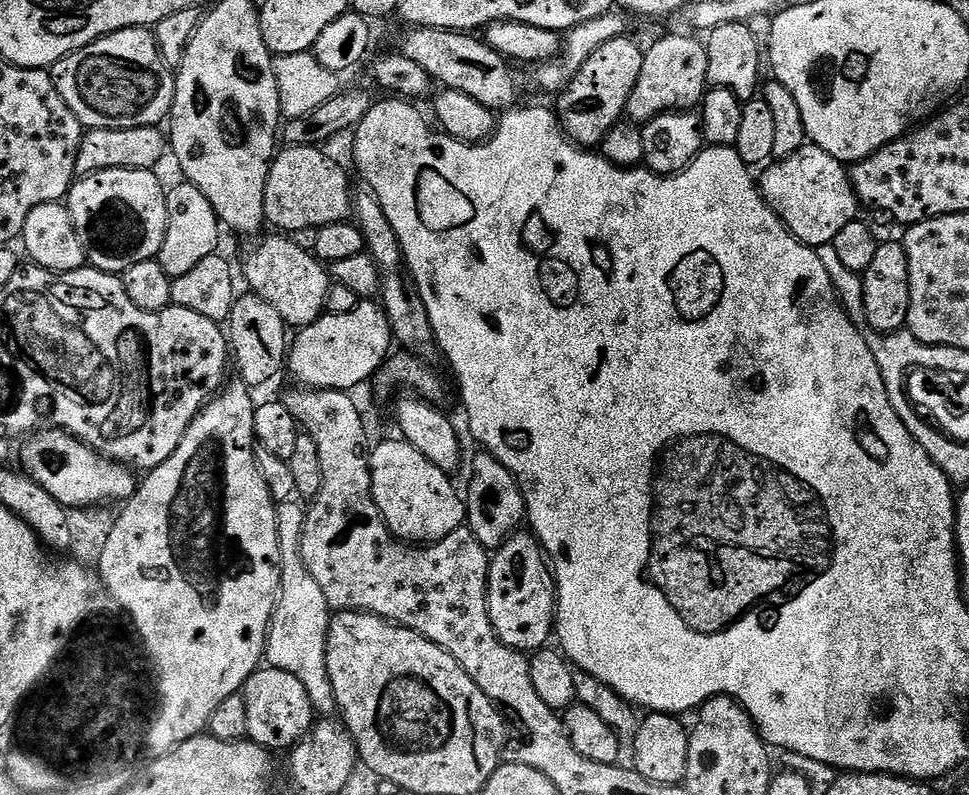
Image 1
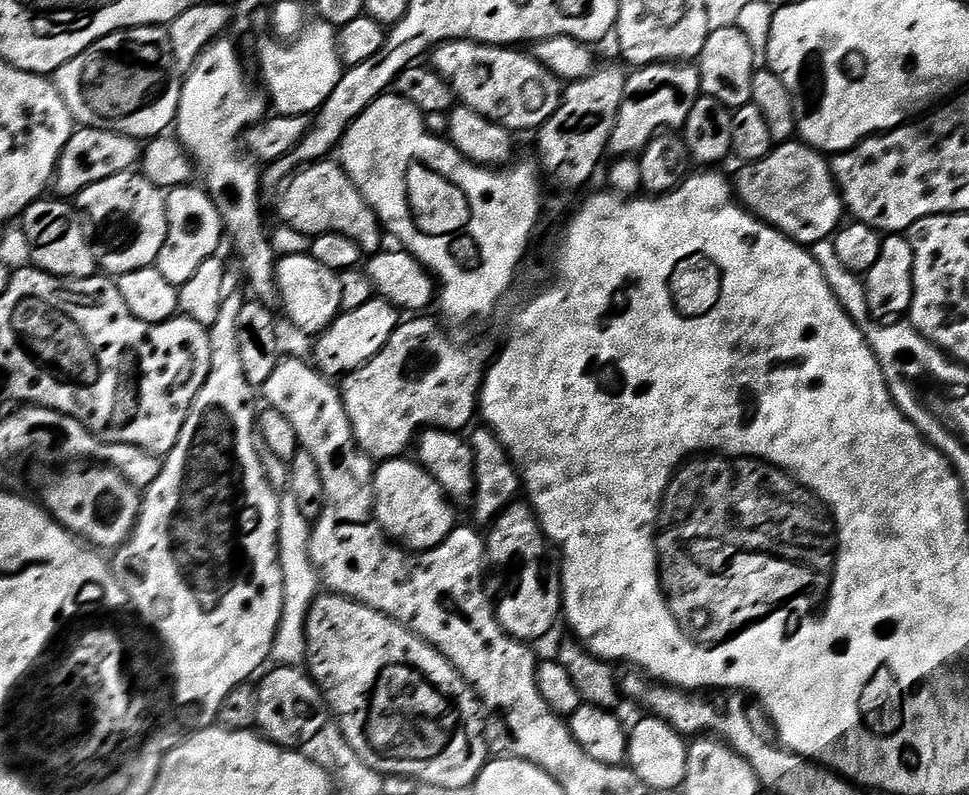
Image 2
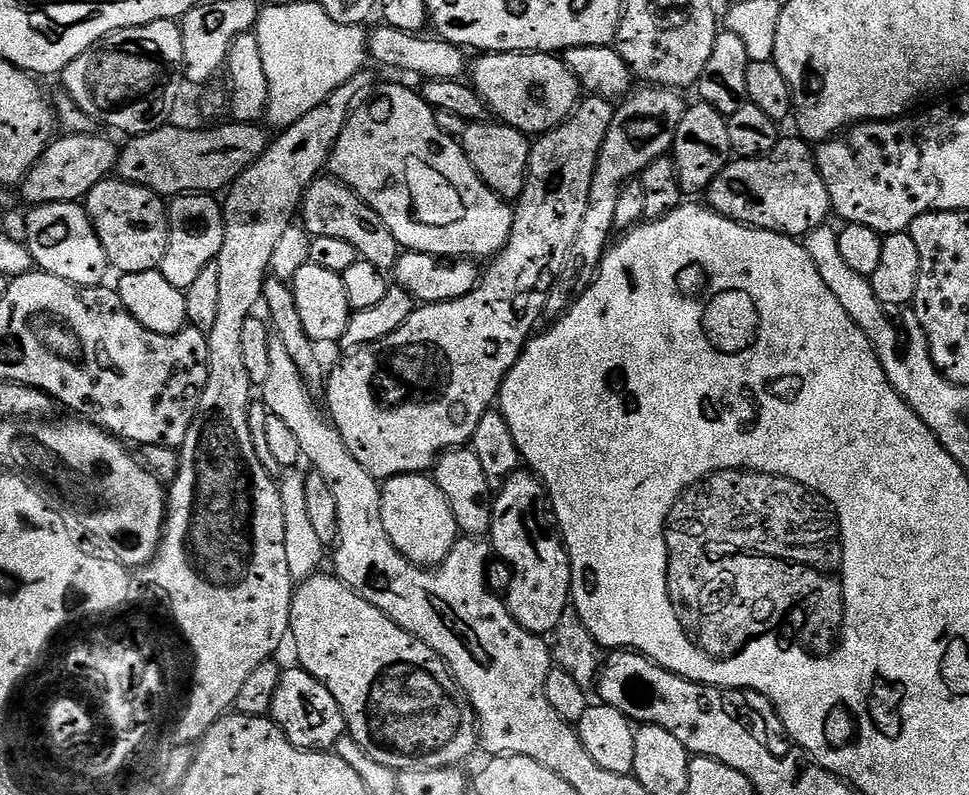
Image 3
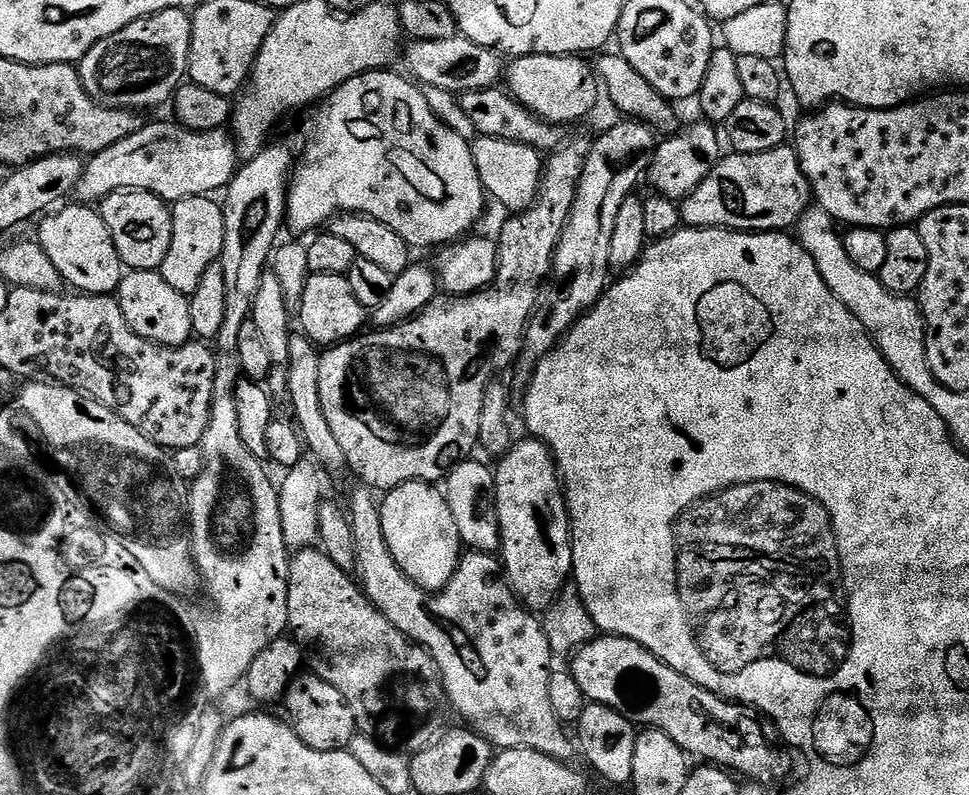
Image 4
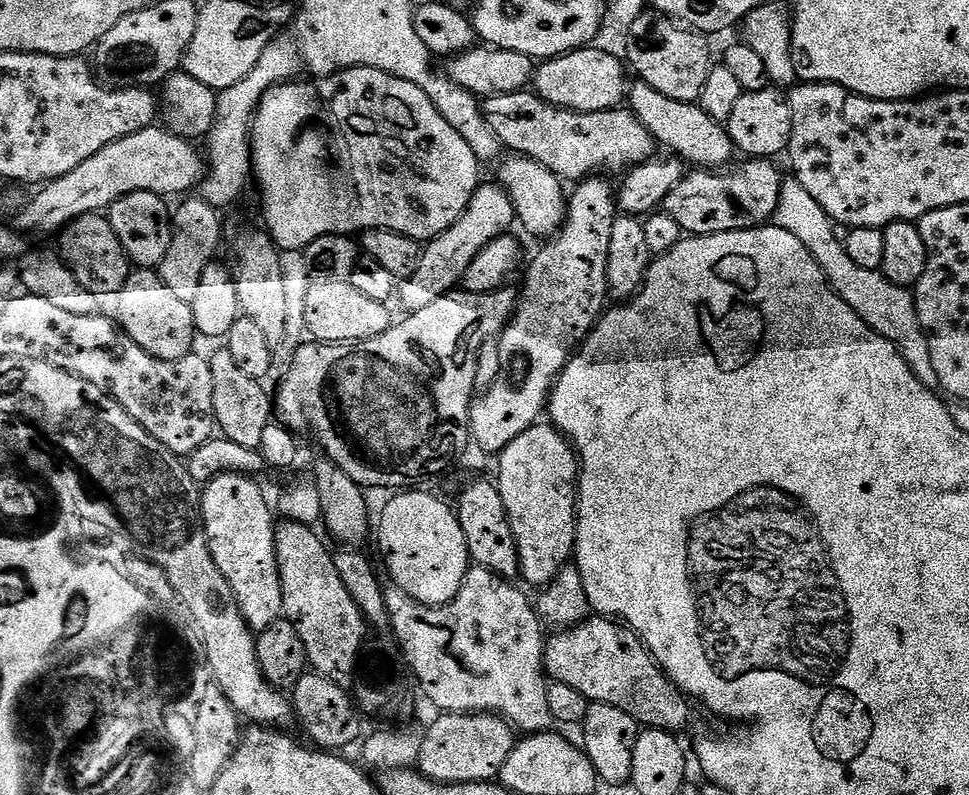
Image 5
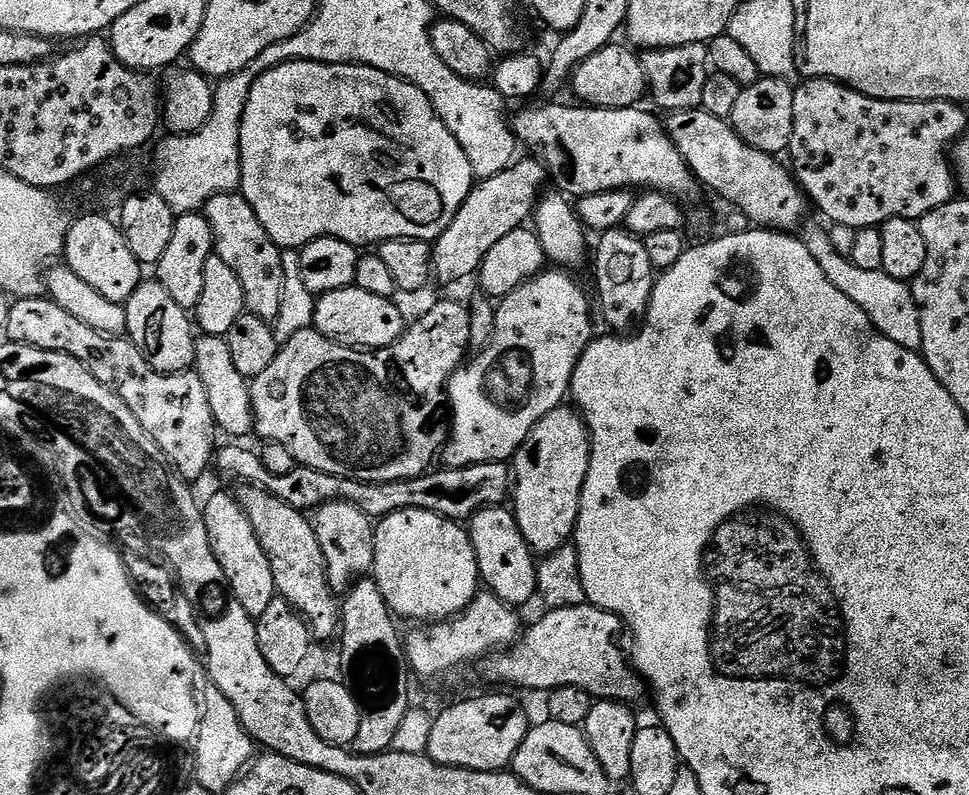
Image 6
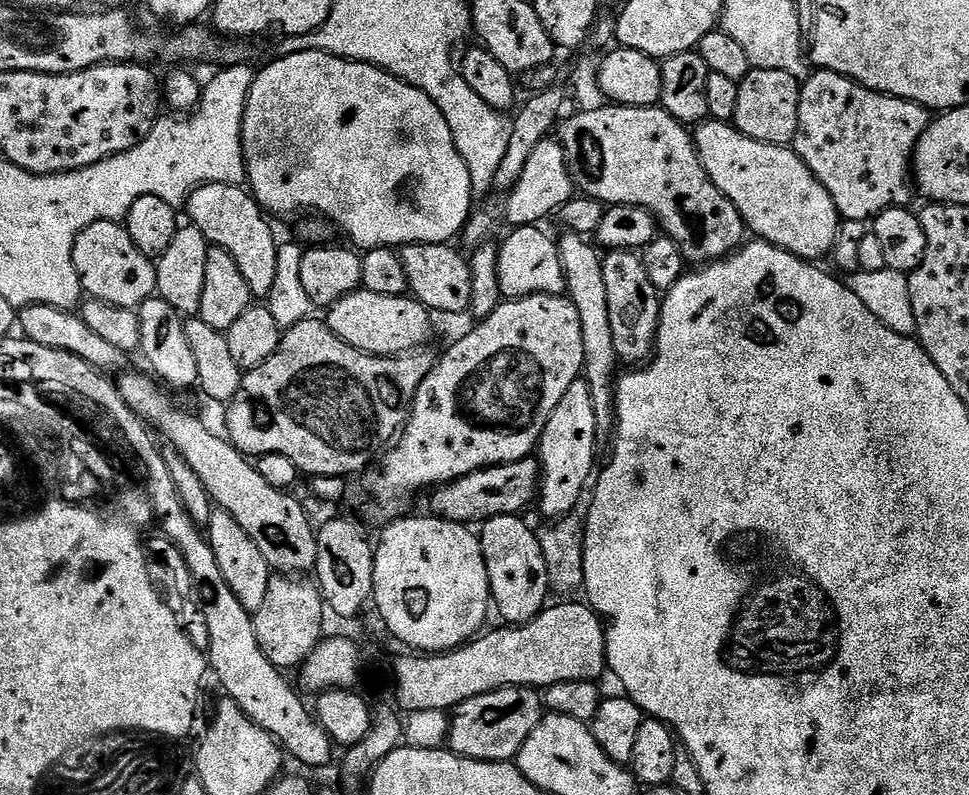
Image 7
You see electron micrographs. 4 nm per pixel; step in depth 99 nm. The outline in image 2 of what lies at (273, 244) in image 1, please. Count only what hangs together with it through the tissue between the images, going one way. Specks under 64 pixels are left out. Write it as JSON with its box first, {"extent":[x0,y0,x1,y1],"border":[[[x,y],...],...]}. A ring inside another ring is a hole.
{"extent":[276,254,342,338],"border":[[[310,254],[301,256],[280,256],[276,262],[276,281],[280,290],[280,308],[288,320],[309,338],[327,332],[342,311],[342,282],[340,273],[322,266]]]}

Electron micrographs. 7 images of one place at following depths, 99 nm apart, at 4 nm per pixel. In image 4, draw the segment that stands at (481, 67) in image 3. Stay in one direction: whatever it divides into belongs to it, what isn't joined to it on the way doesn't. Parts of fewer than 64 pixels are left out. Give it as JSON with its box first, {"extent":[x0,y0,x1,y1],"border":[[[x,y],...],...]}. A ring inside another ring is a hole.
{"extent":[507,55,602,126],"border":[[[579,55],[571,56],[518,56],[507,65],[507,91],[526,110],[541,116],[551,124],[569,126],[575,120],[588,116],[596,99],[601,99],[602,88],[593,65]],[[508,80],[508,84],[507,84]]]}

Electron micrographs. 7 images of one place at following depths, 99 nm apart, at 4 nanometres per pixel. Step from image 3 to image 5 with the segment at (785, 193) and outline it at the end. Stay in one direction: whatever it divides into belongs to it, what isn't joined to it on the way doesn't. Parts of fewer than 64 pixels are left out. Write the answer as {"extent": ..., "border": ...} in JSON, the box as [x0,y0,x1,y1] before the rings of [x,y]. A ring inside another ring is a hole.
{"extent":[662,158,784,236],"border":[[[748,158],[743,162],[727,170],[689,171],[666,194],[662,211],[670,214],[688,236],[713,236],[767,225],[780,202],[784,176],[771,159]]]}

